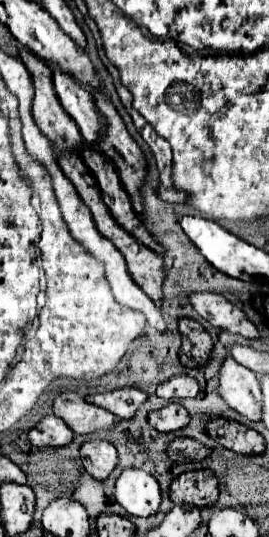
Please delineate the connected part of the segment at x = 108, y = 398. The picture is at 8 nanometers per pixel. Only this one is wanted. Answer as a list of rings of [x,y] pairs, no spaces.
[[[122,387],[122,389],[96,393],[96,395],[86,397],[86,401],[108,409],[110,413],[114,413],[120,419],[134,417],[136,409],[144,403],[144,399],[146,399],[146,393],[142,393],[140,389],[134,389],[134,387]]]

